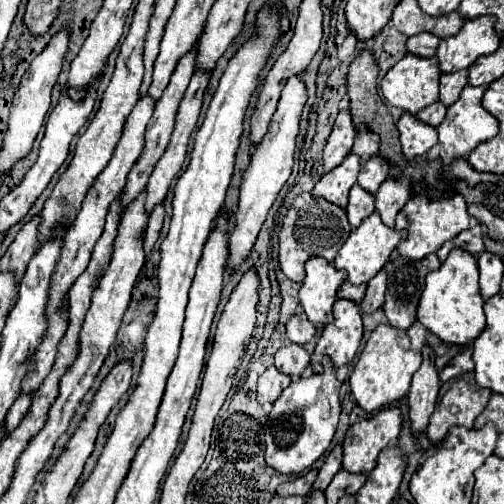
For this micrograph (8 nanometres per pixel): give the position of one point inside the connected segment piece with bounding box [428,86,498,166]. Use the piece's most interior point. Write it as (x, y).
(467, 124)

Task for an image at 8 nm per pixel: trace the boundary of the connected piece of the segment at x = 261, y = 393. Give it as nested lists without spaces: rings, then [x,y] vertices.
[[[270,366],[270,368],[258,378],[258,390],[256,390],[258,402],[260,402],[260,404],[264,404],[264,402],[274,402],[288,384],[290,384],[290,378],[288,378],[286,374],[280,374],[274,366]]]

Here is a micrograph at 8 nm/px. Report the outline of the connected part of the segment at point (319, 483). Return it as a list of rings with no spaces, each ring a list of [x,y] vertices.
[[[334,448],[334,450],[326,456],[324,464],[320,466],[312,490],[324,490],[338,470],[340,470],[340,448]]]

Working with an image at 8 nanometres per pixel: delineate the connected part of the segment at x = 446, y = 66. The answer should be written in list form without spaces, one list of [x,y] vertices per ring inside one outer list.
[[[478,16],[464,22],[462,30],[456,36],[444,38],[438,44],[438,64],[442,74],[452,70],[464,70],[476,62],[476,58],[492,54],[500,46],[500,36],[494,30],[496,18]]]

